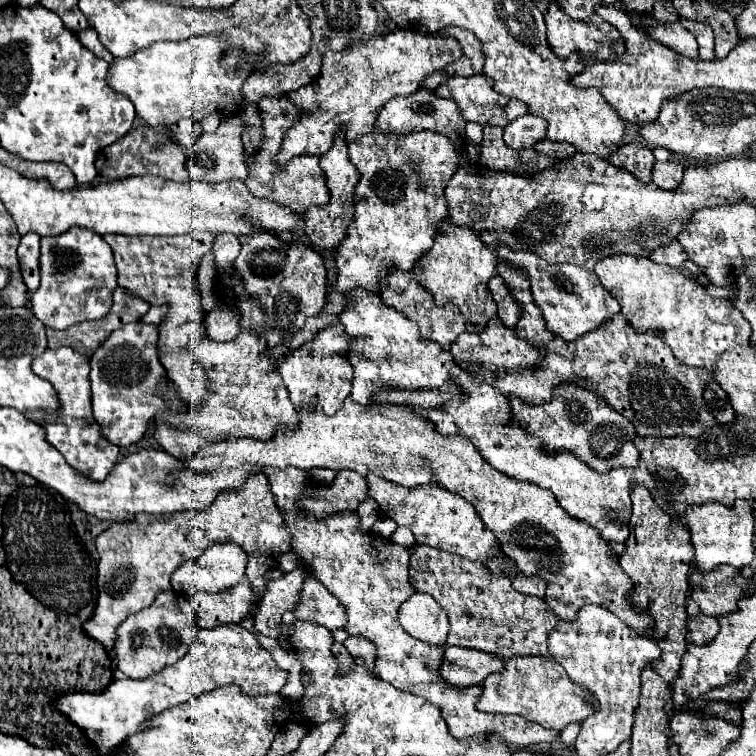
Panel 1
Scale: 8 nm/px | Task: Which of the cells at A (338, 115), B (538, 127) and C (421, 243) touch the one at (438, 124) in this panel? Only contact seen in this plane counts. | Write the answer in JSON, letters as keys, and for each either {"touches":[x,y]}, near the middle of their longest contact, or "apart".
{"A":{"touches":[391,99]},"B":"apart","C":{"touches":[421,131]}}

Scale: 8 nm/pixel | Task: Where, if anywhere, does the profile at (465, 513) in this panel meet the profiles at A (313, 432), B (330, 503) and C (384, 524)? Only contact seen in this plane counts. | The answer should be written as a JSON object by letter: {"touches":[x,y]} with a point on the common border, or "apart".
{"A":{"touches":[453,494]},"B":{"touches":[367,486]},"C":{"touches":[391,519]}}

